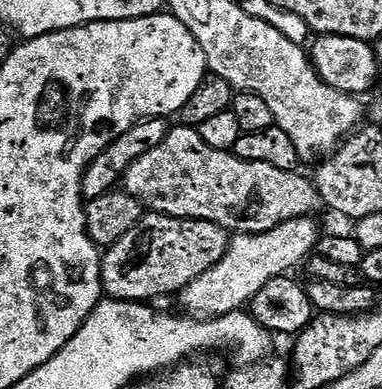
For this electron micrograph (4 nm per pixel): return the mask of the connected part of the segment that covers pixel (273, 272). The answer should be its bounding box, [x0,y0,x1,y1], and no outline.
[182,216,322,318]

